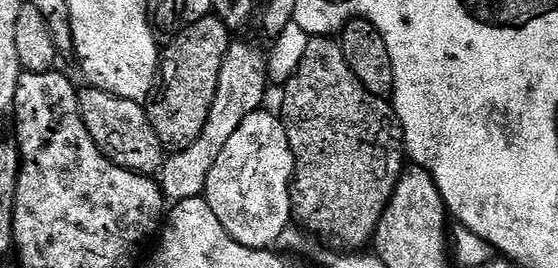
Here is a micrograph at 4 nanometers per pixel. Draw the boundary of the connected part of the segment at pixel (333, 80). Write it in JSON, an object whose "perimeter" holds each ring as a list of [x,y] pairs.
{"perimeter":[[[326,36],[311,37],[304,45],[304,57],[299,68],[296,69],[296,75],[292,76],[287,84],[283,85],[284,106],[282,109],[282,119],[286,138],[290,142],[292,152],[296,156],[296,173],[292,176],[292,214],[295,223],[303,228],[309,234],[321,236],[324,240],[333,240],[336,244],[341,244],[344,250],[364,250],[371,245],[372,238],[378,230],[378,222],[394,194],[394,186],[398,182],[401,172],[406,167],[406,153],[404,151],[404,132],[400,128],[400,120],[396,116],[396,110],[387,99],[370,94],[362,82],[350,70],[350,66],[344,57],[344,51],[340,49],[339,43],[335,39]]]}

